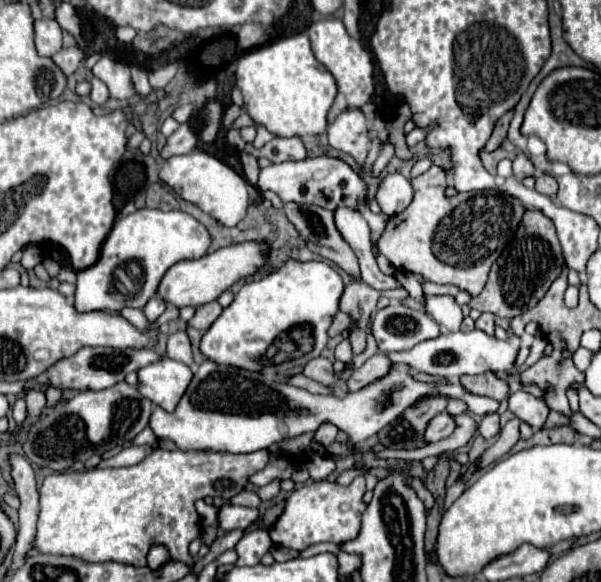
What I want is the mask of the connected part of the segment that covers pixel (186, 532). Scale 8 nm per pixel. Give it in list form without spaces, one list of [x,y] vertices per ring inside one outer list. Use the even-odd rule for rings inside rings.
[[[152,450],[142,462],[126,468],[100,468],[81,472],[60,472],[44,478],[40,486],[40,516],[36,532],[36,548],[44,554],[64,554],[84,558],[86,562],[122,562],[144,566],[152,546],[164,546],[172,558],[192,564],[188,544],[200,538],[200,517],[195,508],[196,500],[206,496],[222,496],[226,500],[240,494],[248,476],[268,464],[268,450],[249,454],[230,454],[214,450]]]

